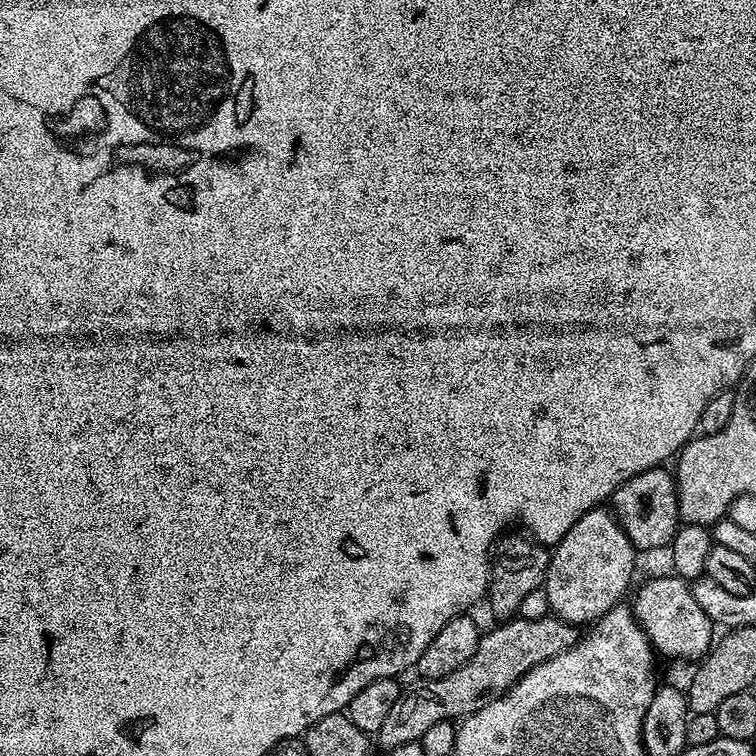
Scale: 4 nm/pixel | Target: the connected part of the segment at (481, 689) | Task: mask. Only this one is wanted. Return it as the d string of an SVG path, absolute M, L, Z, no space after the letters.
M551 614L537 620L508 618L497 624L500 624L497 628L489 632L487 629L481 635L478 650L474 650L474 658L466 662L466 666L458 666L458 670L446 674L446 678L417 679L413 688L405 687L401 691L378 734L381 749L406 746L406 742L420 740L422 734L426 734L430 726L438 726L438 722L456 722L477 712L510 691L523 676L534 670L534 666L573 648L578 639L577 625L565 624Z

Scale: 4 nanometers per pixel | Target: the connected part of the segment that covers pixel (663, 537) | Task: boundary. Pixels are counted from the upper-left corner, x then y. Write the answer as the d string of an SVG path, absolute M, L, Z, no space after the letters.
M664 466L651 468L630 478L612 495L610 501L611 511L619 520L622 530L641 553L652 552L655 548L667 549L682 523L676 497L676 478L666 469Z

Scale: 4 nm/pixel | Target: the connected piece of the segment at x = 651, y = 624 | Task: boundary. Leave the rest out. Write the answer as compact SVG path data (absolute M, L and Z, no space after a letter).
M675 574L667 575L656 576L653 580L646 581L640 589L635 589L636 618L659 655L661 652L662 655L673 656L676 660L699 661L708 655L714 644L712 619L708 617L706 610L702 610L702 606L698 606L689 581L682 580Z

